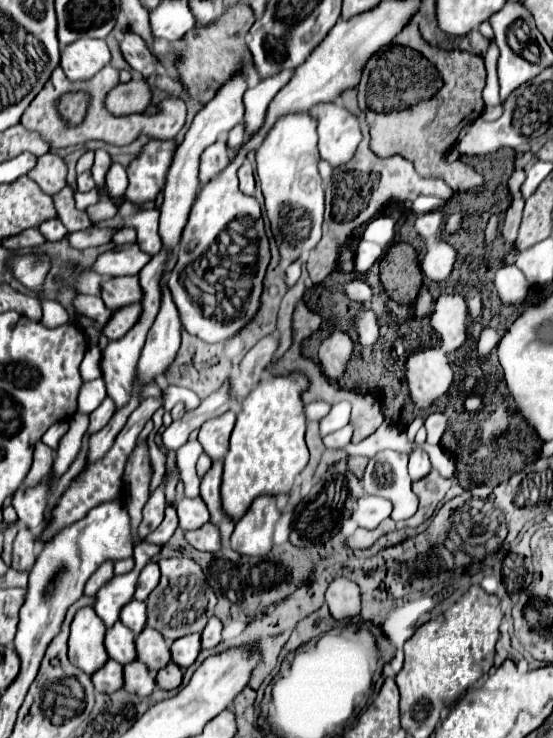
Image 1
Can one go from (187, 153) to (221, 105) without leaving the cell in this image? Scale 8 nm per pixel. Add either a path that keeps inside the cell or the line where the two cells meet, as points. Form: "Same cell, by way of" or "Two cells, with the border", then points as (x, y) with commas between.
Same cell, by way of (206, 131)

